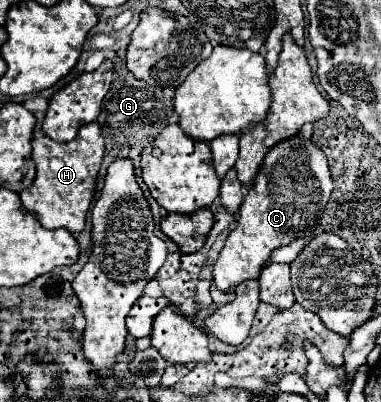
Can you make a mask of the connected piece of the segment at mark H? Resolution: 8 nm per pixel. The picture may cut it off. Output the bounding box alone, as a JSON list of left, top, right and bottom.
[19,122,105,234]

